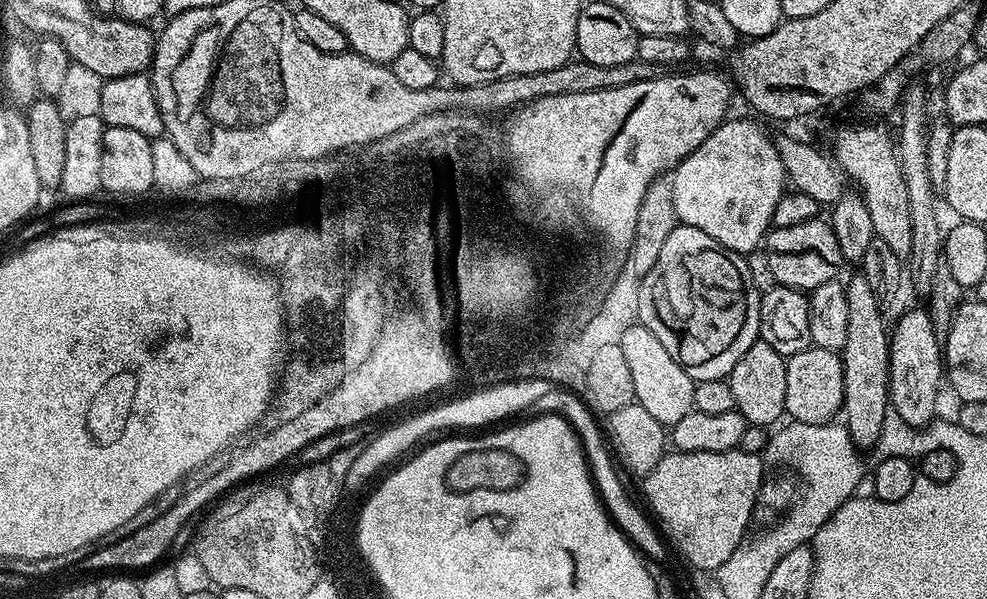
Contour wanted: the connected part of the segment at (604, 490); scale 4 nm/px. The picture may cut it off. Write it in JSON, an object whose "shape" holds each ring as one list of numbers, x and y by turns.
{"shape":[[554,390,550,394,543,395,538,402,535,402,531,411,536,414,555,414,562,416,572,425,572,431,580,438,580,443,596,485,597,493,604,507,608,509,608,515,612,517,612,523,632,541,633,545,635,545,649,561,658,559,664,552,665,541,662,539,657,525,646,515,645,509,643,507,640,509,639,506,628,497,628,492,624,489,623,482,620,481,621,473,614,463,613,453,610,451,609,445,602,435,601,425,600,428,596,425,597,417,590,411,588,404,571,390]]}

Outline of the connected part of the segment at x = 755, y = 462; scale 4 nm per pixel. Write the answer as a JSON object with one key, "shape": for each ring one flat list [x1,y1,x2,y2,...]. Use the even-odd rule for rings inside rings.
{"shape":[[740,447,731,448,730,450,722,450,721,452,677,452,675,450,665,451,664,457,658,462,658,466,654,466,654,470,650,470,650,474,643,477,644,496,648,499,647,507,652,507,651,515,658,521,659,527,662,529,663,535,689,560,691,567,700,567,710,573,715,573,727,559,734,554,735,550,746,537,749,535,748,523,753,523,754,513,756,510,756,496,760,492,760,485,766,479,766,463,763,455,758,452,743,452]]}

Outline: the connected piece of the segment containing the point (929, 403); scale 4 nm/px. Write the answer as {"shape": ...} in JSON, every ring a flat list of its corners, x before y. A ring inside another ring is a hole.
{"shape":[[916,308,902,315,889,337,889,401,895,415,912,428,922,428,937,415,938,390,944,378,944,363,940,338,936,335,929,311]]}

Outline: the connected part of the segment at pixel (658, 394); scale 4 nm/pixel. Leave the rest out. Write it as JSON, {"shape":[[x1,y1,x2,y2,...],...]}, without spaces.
{"shape":[[639,322,633,324,625,333,619,334,618,341,631,373,631,381,634,382,635,403,640,404,642,410,647,410,665,426,677,424,687,412,693,411,696,381,686,374,684,367,674,362,674,358,670,358,666,346,650,334,647,326]]}

